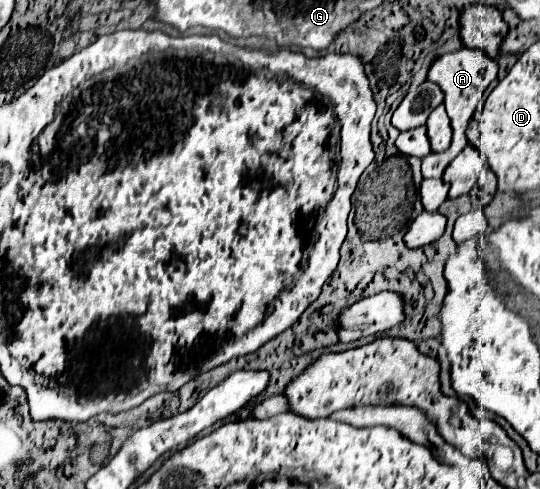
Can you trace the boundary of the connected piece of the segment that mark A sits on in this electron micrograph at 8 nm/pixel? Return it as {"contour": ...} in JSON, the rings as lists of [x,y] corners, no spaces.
{"contour":[[[459,48],[457,52],[449,52],[439,56],[427,74],[427,80],[435,82],[441,90],[443,90],[443,104],[446,108],[449,118],[451,118],[451,128],[453,128],[453,142],[445,152],[431,152],[429,156],[423,158],[423,178],[441,178],[443,170],[449,166],[449,162],[467,146],[467,138],[465,138],[465,130],[467,124],[473,116],[479,100],[483,98],[483,92],[487,90],[487,86],[497,78],[497,60],[489,58],[485,52],[481,50],[471,50],[471,48]]]}

